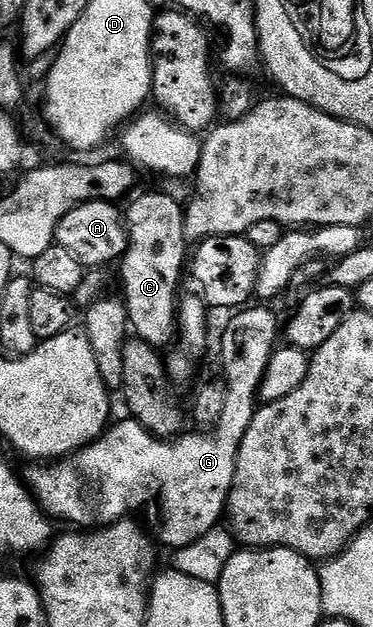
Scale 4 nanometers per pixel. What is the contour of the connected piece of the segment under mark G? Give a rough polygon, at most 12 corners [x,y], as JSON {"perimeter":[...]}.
{"perimeter":[[281,320],[223,332],[221,422],[177,442],[116,419],[25,483],[87,530],[159,500],[168,550],[220,527]]}

